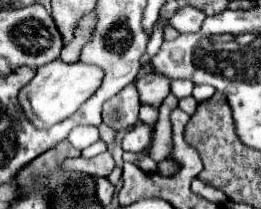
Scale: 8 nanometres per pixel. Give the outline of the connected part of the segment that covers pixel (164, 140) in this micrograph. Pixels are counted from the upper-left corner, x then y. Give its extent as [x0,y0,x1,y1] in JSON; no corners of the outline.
[150,95,178,163]

